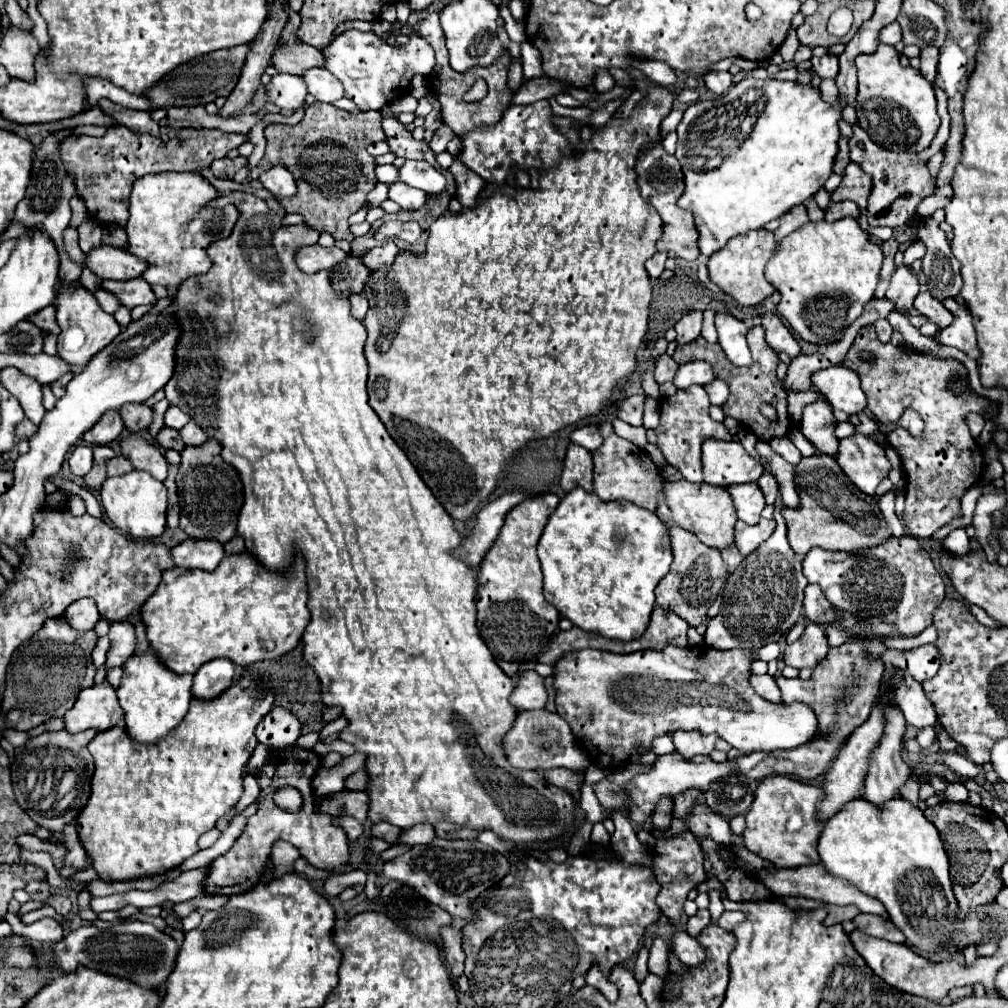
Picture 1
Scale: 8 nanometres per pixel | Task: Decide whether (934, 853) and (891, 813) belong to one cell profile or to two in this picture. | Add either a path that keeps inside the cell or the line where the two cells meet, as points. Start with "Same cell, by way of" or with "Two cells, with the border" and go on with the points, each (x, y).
Same cell, by way of (914, 836)

